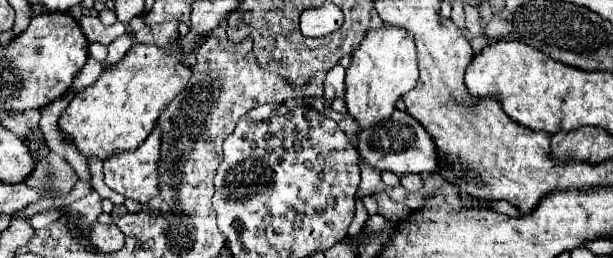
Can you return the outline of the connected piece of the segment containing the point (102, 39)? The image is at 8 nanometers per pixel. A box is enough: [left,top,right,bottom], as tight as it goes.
[80,17,126,45]

